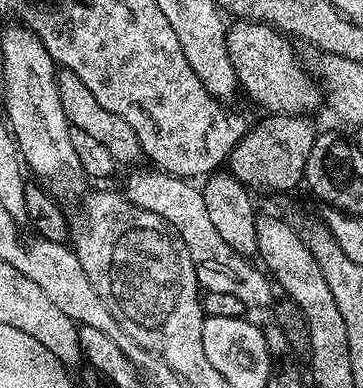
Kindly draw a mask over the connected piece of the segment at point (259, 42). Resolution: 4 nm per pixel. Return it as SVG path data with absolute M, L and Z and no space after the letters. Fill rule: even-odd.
M236 19L233 24L233 27L231 24L231 26L229 26L226 30L226 49L228 50L230 61L234 65L234 73L236 74L236 81L239 90L243 92L243 94L245 91L245 93L248 94L258 106L265 107L265 112L271 113L273 115L308 115L309 113L312 113L312 110L314 110L319 103L322 103L322 87L318 82L317 76L313 74L309 68L308 72L307 69L304 68L303 61L296 56L296 51L294 48L292 48L293 40L284 32L276 30L275 27L271 27L271 25L268 23L254 23L250 19Z

